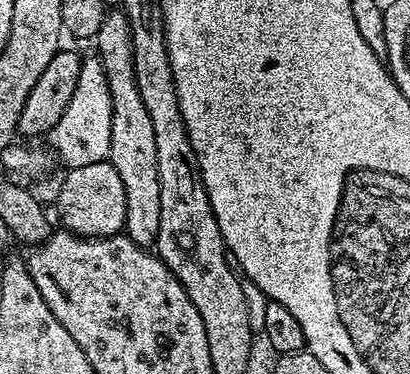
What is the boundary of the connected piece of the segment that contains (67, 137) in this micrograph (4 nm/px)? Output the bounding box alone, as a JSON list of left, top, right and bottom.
[51,54,111,169]

